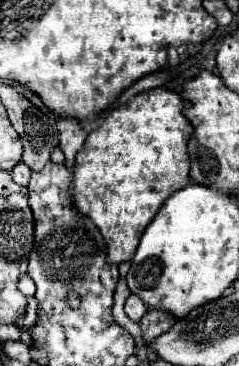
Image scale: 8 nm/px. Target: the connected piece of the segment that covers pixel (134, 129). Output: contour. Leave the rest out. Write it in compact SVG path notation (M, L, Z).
M163 87L143 91L129 103L111 109L77 153L71 189L75 207L99 227L109 245L109 263L131 261L153 215L175 191L189 183L187 137L193 135L193 125L181 111L179 93Z

